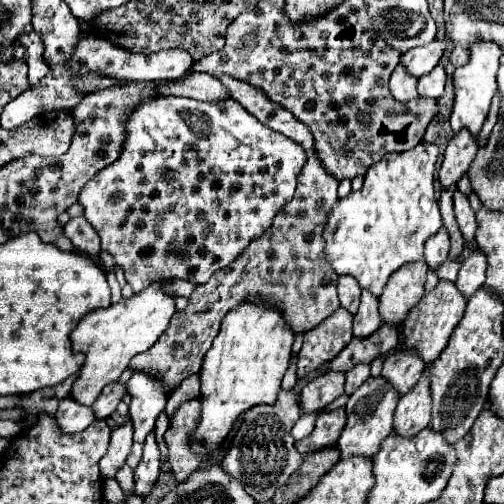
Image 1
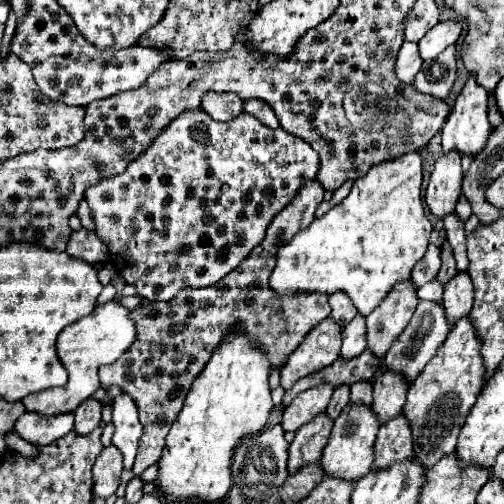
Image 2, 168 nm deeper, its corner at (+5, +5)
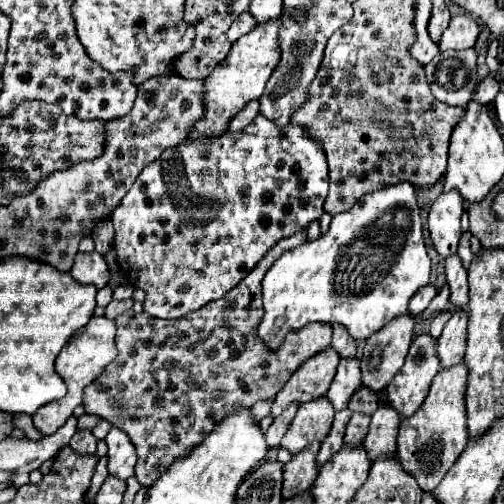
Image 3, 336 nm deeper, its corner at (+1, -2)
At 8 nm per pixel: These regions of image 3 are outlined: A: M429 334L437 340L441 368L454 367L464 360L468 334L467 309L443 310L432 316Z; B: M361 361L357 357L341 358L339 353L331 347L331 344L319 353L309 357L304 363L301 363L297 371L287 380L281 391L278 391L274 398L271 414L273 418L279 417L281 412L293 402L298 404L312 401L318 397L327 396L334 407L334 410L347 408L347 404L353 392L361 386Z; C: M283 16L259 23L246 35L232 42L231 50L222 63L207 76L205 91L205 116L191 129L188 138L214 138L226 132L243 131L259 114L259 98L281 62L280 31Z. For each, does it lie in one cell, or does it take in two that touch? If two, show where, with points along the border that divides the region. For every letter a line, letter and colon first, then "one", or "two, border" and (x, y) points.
A: two, border (452, 312), (443, 325), (438, 338)
B: two, border (342, 358), (326, 390), (326, 395)
C: two, border (257, 100), (253, 99), (247, 102), (226, 123), (226, 131)

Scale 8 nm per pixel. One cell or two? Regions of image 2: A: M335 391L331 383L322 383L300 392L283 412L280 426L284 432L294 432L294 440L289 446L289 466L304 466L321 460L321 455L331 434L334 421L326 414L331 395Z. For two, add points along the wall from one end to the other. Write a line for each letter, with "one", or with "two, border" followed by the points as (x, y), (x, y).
A: two, border (325, 413), (317, 414), (294, 432)

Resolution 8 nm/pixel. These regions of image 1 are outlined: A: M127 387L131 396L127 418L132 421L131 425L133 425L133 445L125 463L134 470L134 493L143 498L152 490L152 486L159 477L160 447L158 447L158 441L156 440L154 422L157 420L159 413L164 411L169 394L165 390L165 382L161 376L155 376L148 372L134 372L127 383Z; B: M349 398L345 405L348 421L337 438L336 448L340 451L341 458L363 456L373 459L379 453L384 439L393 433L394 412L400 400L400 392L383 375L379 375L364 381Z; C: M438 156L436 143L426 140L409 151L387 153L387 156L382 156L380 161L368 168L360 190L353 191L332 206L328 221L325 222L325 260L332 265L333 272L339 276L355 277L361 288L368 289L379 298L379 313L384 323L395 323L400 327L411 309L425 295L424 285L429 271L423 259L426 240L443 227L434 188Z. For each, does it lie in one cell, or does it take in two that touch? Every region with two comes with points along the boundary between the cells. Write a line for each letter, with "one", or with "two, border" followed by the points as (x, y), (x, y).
A: two, border (153, 427), (144, 439), (141, 458), (135, 469)
B: one
C: two, border (422, 258), (408, 261), (400, 266), (387, 279), (379, 297)

